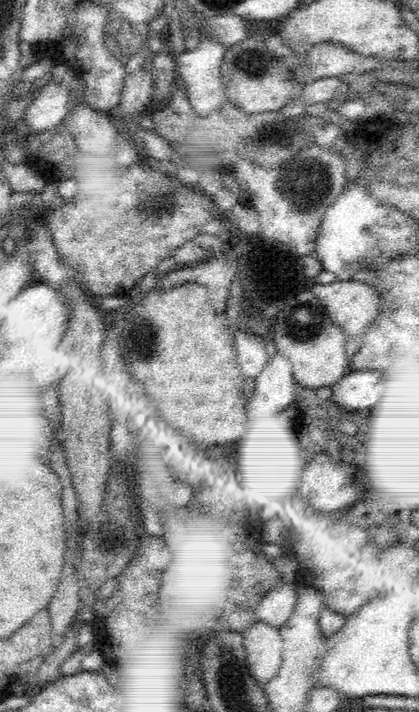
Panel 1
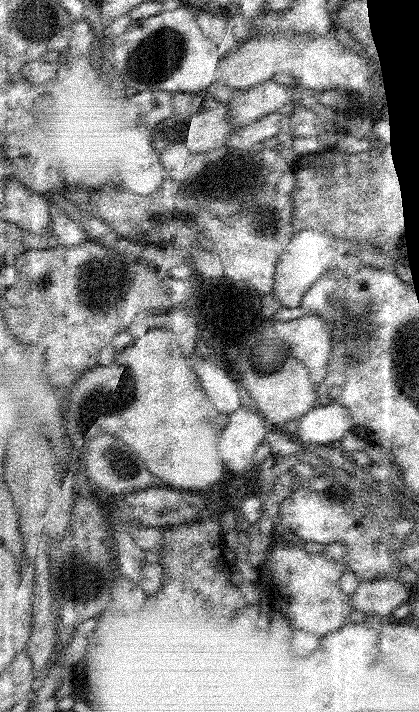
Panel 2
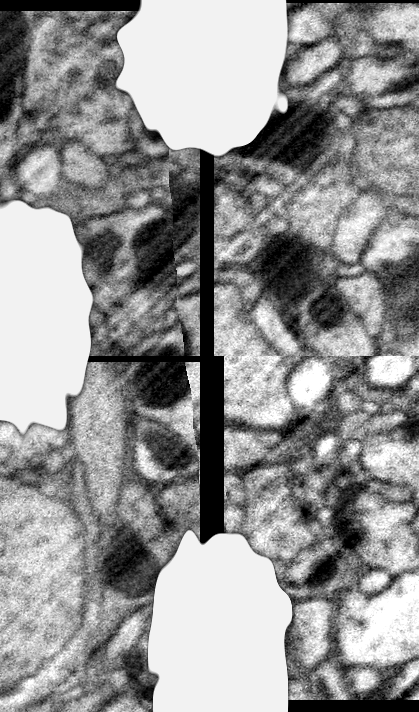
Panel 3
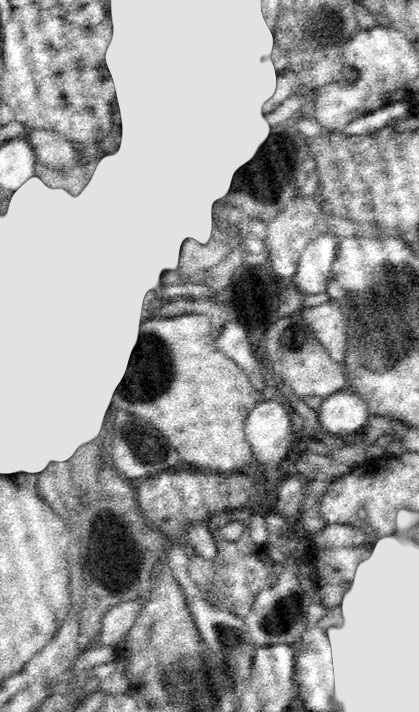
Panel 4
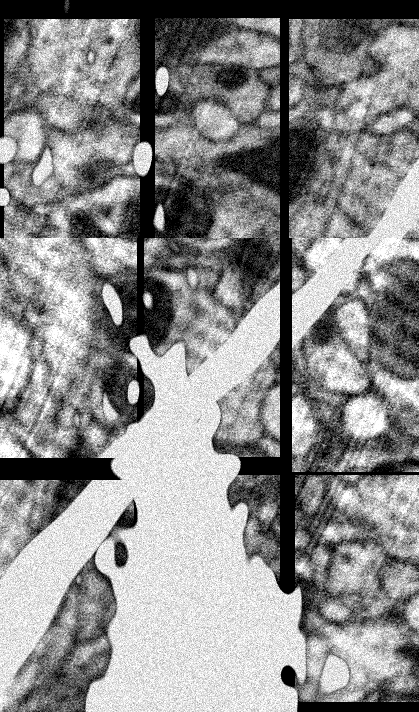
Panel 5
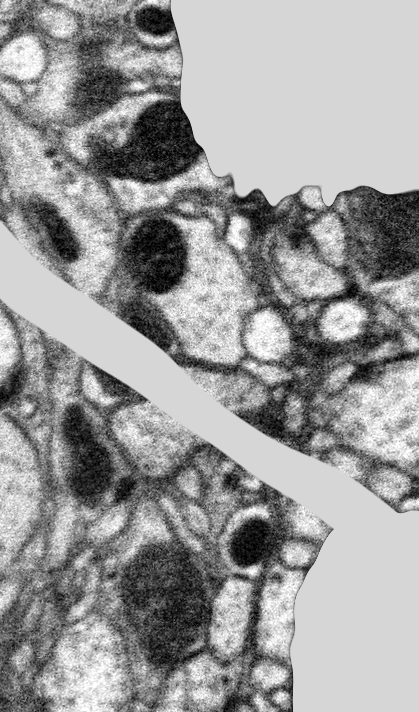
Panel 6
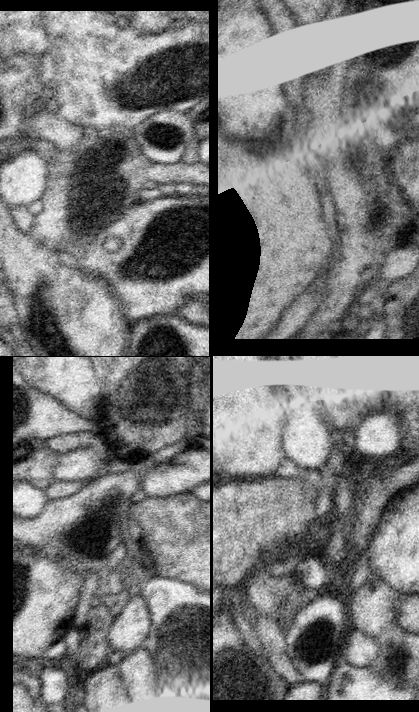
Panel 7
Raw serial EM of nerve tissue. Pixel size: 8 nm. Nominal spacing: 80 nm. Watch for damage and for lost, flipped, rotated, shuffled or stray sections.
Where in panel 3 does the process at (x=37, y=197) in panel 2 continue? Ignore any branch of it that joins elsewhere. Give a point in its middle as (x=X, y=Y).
(x=81, y=166)

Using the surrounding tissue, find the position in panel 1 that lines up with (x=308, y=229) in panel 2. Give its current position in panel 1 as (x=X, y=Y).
(x=351, y=197)

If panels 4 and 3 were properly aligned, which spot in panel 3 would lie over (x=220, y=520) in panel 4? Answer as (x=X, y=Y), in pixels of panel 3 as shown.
(x=258, y=476)

